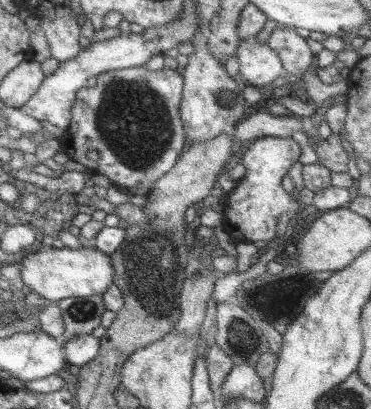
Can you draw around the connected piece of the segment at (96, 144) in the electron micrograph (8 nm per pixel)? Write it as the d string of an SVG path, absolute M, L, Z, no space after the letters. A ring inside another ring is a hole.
M135 67L129 69L119 69L118 71L109 71L108 73L101 73L97 76L97 84L94 87L85 86L75 93L75 104L71 108L71 120L70 125L64 131L64 134L59 139L61 142L62 152L72 159L77 161L77 163L82 163L90 169L89 171L92 174L103 174L109 181L111 185L116 186L120 189L121 192L127 195L145 195L149 196L149 192L153 190L153 183L163 177L163 174L169 172L177 158L181 155L181 152L186 149L186 140L184 137L184 130L181 124L181 121L178 117L179 104L181 104L181 96L183 91L183 77L181 74L177 73L176 70L164 68L161 71L148 71L145 67ZM89 151L97 151L99 159L92 160L89 158Z

